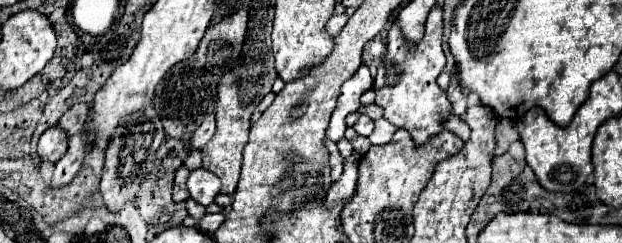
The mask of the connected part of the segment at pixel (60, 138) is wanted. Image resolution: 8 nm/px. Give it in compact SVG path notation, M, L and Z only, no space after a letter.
M58 126L48 128L38 142L38 154L40 160L50 160L50 162L58 162L58 158L62 158L68 150L68 134L64 130L60 130Z

